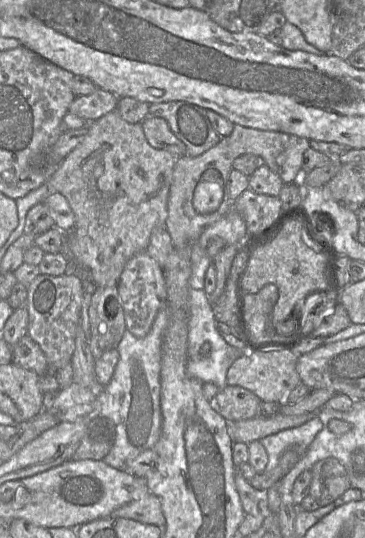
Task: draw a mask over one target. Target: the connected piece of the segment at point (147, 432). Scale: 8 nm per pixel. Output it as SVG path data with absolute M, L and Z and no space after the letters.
M162 308L156 315L151 330L143 338L137 338L126 330L116 350L119 360L111 380L97 393L94 412L110 419L115 427L115 438L103 461L128 472L129 461L146 450L153 449L161 435L160 368L161 347L167 327L167 314Z

